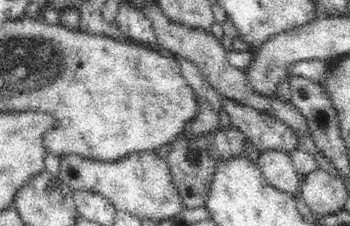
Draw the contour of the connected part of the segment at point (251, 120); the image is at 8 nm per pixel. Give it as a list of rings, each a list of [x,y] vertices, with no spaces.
[[[225,96],[220,97],[223,111],[228,113],[231,126],[241,129],[246,141],[255,145],[259,152],[285,150],[300,148],[298,135],[295,135],[283,121],[269,114],[259,112],[249,105],[227,100]]]

